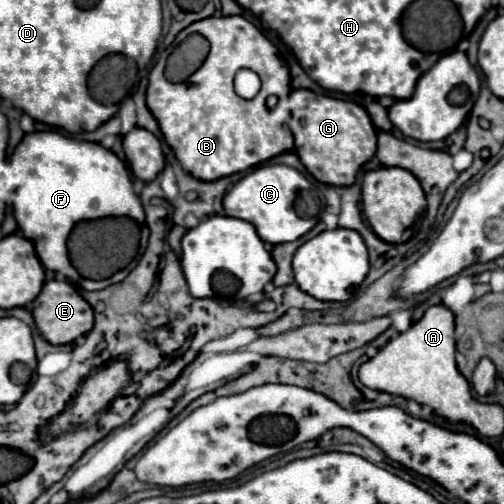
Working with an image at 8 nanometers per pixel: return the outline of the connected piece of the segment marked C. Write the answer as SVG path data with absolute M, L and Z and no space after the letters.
M263 164L241 178L223 198L223 208L227 216L241 218L257 228L257 234L263 242L269 244L283 244L293 242L307 234L315 224L317 218L299 218L293 210L295 196L301 188L309 188L309 180L295 168L285 164Z

